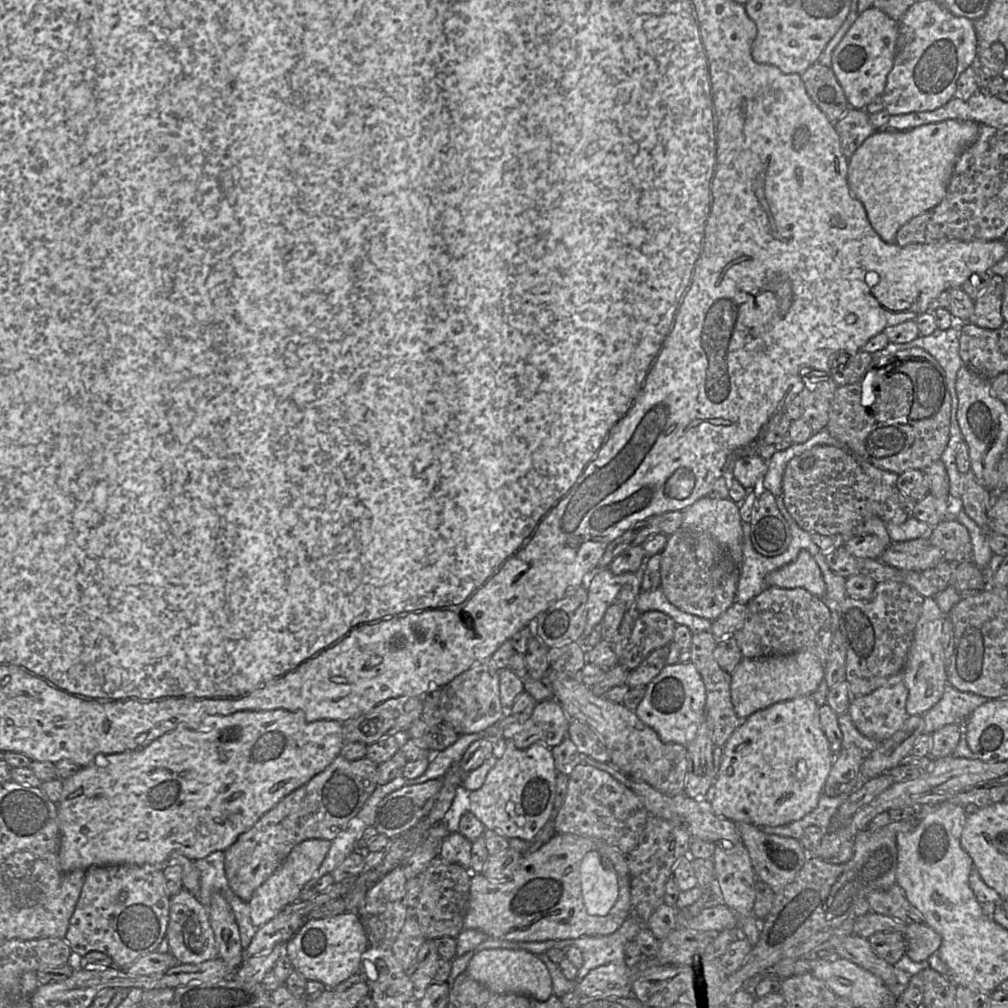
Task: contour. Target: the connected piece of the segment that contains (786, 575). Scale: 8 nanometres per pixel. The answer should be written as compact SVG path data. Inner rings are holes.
M801 550L797 558L766 575L767 587L801 587L822 599L826 592L821 570L807 550Z

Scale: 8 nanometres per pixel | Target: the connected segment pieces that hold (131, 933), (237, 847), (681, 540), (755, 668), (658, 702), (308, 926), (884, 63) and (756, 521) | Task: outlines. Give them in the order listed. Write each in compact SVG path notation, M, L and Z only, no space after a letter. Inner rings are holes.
M163 865L91 866L85 871L84 884L64 938L72 952L80 956L93 951L101 952L112 958L113 967L123 969L138 958L157 951L166 936L171 898Z
M339 755L322 772L266 812L225 851L225 873L233 892L249 903L253 892L278 869L296 845L307 839L334 840L378 786L377 767L366 757L350 761Z
M681 527L668 536L661 552L660 578L660 588L671 604L684 612L713 622L735 602L740 567L730 555L711 566L704 565L695 555L694 538Z
M809 650L789 655L742 658L731 674L731 701L737 716L746 719L775 703L813 694L824 680L824 665Z
M694 664L665 665L646 686L645 695L635 710L637 717L651 727L664 743L677 743L687 747L700 723L705 720L706 689Z
M345 912L333 917L308 919L285 944L284 954L307 981L323 983L333 989L359 973L362 954L370 946L364 927L356 912Z
M877 7L861 13L832 53L831 69L840 83L850 108L865 109L884 92L887 75L893 68L898 38L896 21Z
M765 490L756 499L750 525L752 545L759 554L774 557L787 549L790 529L770 491Z

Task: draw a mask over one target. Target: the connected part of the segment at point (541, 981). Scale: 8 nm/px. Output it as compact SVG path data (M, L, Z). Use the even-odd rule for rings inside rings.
M482 950L472 957L464 973L496 994L520 994L538 1001L546 1001L553 994L552 979L545 964L526 950Z

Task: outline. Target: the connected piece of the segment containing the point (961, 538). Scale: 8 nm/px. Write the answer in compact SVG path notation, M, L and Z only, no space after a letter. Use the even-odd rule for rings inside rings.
M957 519L945 520L933 527L929 541L943 552L945 561L949 563L972 560L969 532Z

